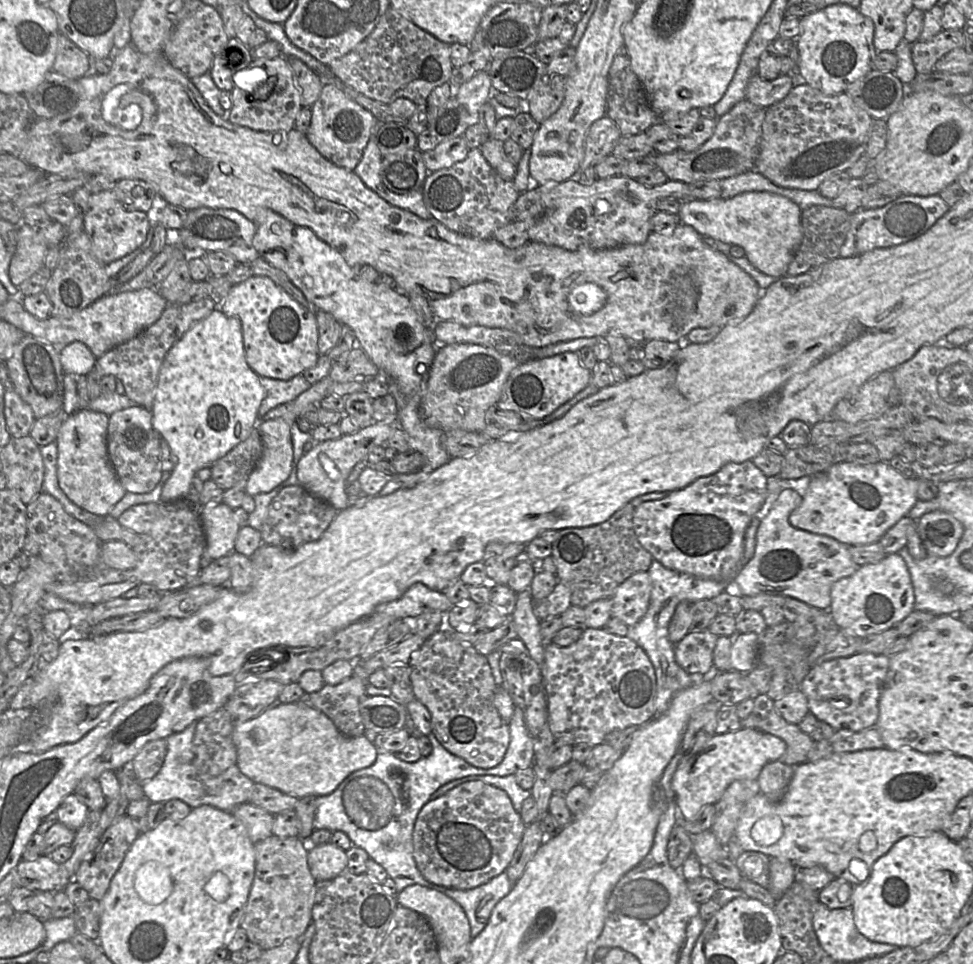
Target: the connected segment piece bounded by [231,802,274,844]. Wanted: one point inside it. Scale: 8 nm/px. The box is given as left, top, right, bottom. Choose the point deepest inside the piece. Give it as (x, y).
(258, 822)

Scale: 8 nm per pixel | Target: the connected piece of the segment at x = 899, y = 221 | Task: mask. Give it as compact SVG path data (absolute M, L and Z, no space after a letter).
M940 194L930 196L902 195L875 209L862 209L851 214L850 228L840 249L839 257L859 256L876 248L899 245L924 234L949 210Z

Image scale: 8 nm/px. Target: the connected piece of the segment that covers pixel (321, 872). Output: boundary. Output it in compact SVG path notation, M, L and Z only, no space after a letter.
M331 842L309 845L307 862L316 881L331 880L347 870L346 851Z

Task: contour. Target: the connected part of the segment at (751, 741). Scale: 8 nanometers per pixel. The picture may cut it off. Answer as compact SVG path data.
M740 728L735 732L715 734L700 752L684 755L674 772L671 787L680 817L694 820L705 806L715 805L732 782L742 779L757 780L762 768L769 762L780 760L785 751L786 743L781 738L756 728Z

